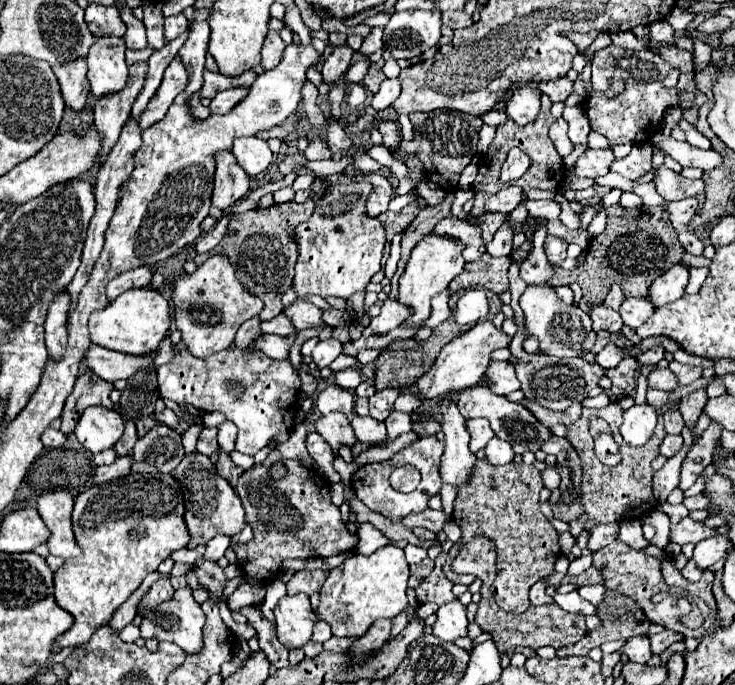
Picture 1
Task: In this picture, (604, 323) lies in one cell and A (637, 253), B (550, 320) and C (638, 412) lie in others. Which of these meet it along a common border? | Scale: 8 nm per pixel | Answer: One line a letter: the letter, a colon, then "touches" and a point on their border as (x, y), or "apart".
A: touches (595, 304)
B: touches (591, 321)
C: apart

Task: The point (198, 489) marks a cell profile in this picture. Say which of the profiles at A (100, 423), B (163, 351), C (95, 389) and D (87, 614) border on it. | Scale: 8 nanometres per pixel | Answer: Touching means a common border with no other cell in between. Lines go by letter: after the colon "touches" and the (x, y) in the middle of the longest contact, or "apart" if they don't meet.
A: apart
B: apart
C: apart
D: touches (183, 509)

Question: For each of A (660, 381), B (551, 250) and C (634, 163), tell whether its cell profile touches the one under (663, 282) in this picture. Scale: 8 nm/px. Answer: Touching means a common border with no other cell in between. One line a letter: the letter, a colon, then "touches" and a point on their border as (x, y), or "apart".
A: apart
B: apart
C: apart

